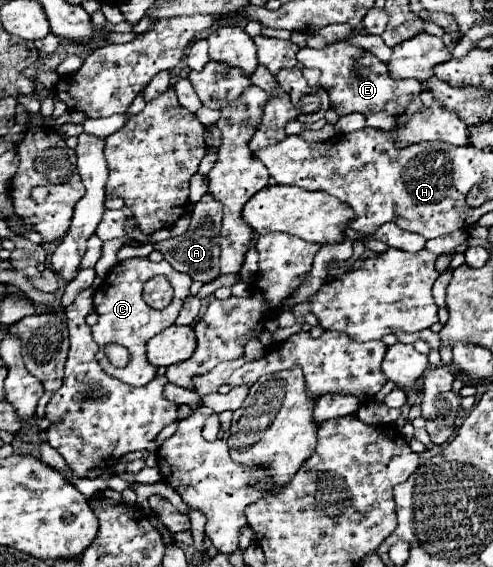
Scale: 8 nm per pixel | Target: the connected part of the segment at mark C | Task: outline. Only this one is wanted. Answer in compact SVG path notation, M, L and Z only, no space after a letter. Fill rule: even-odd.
M149 258L123 260L107 274L107 278L103 280L101 290L99 290L103 296L95 296L95 312L99 314L99 322L93 326L93 338L99 344L97 358L99 358L99 362L101 362L105 372L109 372L113 378L119 378L121 382L125 382L129 386L145 386L147 382L151 382L157 376L157 368L147 362L145 344L147 344L149 338L153 338L161 330L165 330L165 328L175 324L175 318L179 316L179 310L183 306L183 300L189 296L191 282L193 280L187 274L175 272L167 260L151 262ZM155 274L169 274L169 282L175 288L173 302L167 308L163 308L163 310L153 310L151 306L147 306L143 302L143 296L141 296L143 284L149 278L153 278ZM105 344L125 346L129 350L129 364L125 368L117 368L117 366L109 364L107 354L105 354Z

